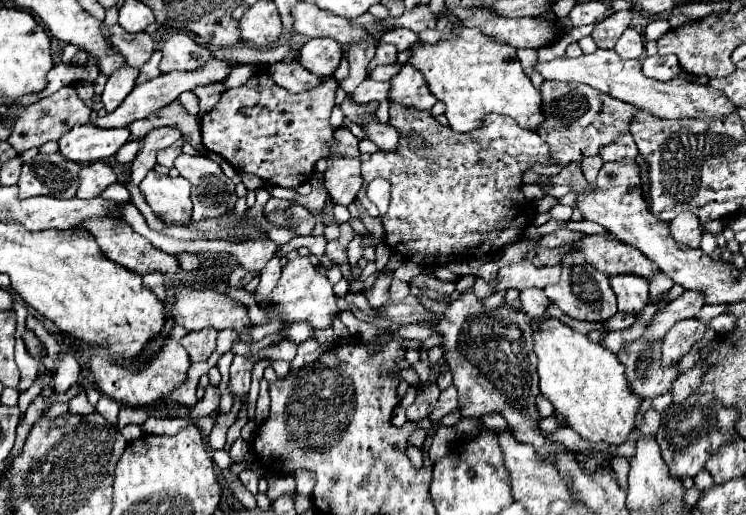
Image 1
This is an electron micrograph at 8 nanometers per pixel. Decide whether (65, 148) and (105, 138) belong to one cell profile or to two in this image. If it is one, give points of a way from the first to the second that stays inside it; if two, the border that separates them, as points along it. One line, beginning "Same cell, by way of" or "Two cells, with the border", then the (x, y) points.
Same cell, by way of (85, 143)

